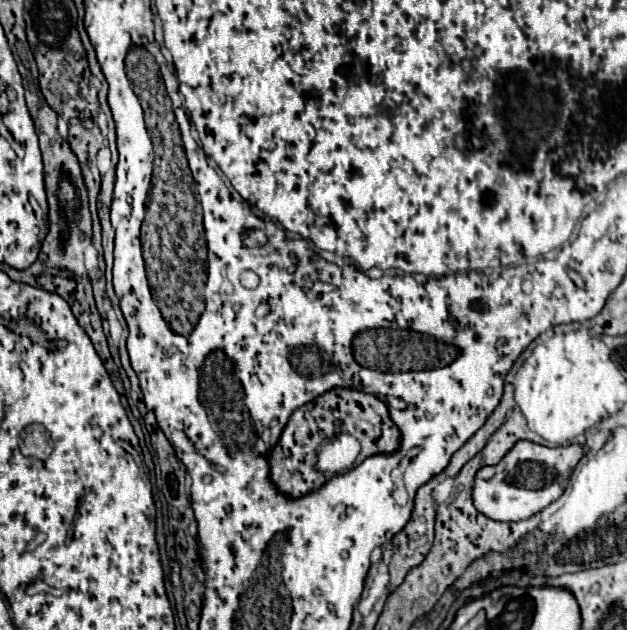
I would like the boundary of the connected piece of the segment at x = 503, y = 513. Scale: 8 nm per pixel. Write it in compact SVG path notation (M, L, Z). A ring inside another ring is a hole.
M521 440L513 446L513 450L497 464L487 466L477 472L473 500L479 512L493 520L523 520L537 512L541 512L547 504L555 502L563 488L569 482L579 460L585 456L585 446L571 444L559 448L547 448L541 444L533 444Z

